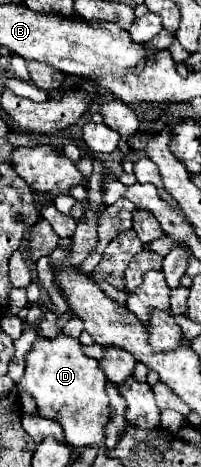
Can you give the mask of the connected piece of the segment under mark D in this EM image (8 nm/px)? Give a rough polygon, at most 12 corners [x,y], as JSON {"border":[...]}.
{"border":[[36,339],[18,387],[72,447],[104,443],[106,377],[78,339]]}

